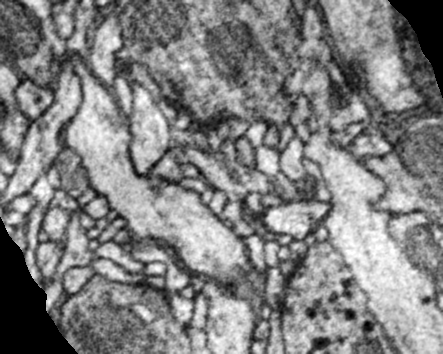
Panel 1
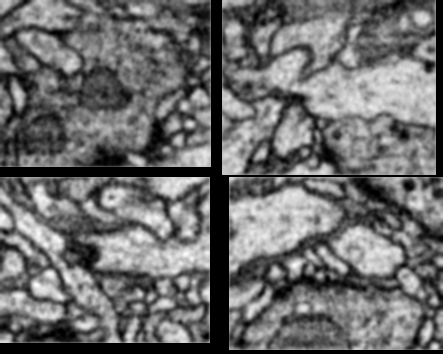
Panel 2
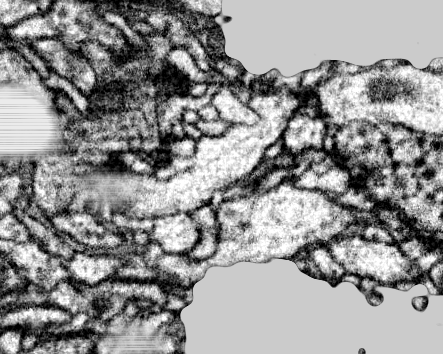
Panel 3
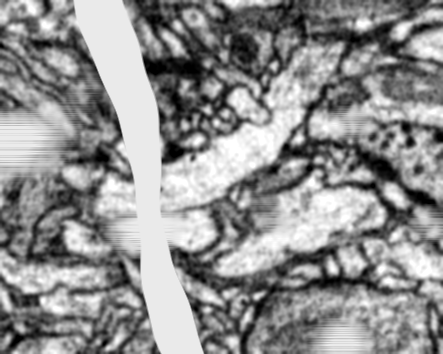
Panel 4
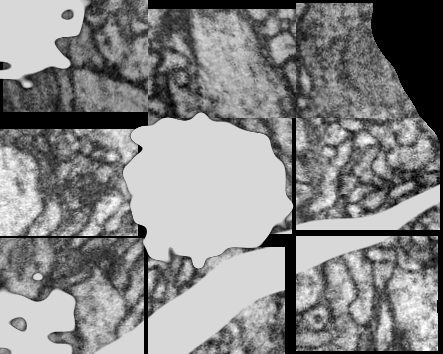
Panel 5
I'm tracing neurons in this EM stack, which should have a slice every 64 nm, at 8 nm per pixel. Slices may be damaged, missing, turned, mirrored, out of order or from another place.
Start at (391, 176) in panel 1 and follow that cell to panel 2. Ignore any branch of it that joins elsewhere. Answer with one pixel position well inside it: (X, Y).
(324, 36)

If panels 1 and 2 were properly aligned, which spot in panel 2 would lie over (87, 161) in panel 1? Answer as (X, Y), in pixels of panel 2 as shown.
(123, 270)

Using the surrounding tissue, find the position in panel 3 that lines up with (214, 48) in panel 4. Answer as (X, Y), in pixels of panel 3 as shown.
(190, 53)

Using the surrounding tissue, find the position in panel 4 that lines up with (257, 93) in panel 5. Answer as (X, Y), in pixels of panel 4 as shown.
(314, 228)

